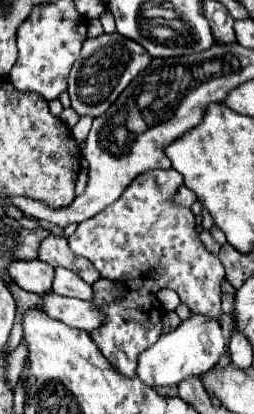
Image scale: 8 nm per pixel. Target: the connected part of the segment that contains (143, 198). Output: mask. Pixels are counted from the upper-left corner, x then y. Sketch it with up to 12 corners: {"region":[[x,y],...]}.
{"region":[[174,168],[80,222],[72,252],[126,290],[92,332],[124,376],[172,288],[220,322],[226,270],[174,204]]}

